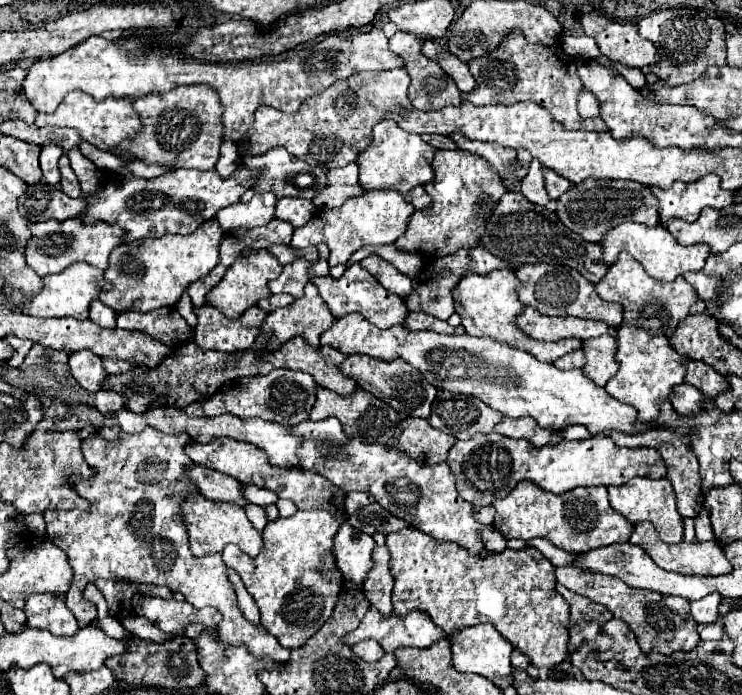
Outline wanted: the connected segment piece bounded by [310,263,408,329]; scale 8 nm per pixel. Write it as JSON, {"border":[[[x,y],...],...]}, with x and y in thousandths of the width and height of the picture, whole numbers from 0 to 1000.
{"border":[[[482,378],[472,381],[464,396],[458,401],[450,399],[418,399],[418,404],[429,413],[429,422],[434,424],[434,430],[439,433],[439,439],[445,442],[450,459],[466,456],[472,450],[485,450],[491,453],[491,459],[496,459],[499,465],[504,465],[512,473],[526,473],[531,468],[544,465],[550,445],[544,439],[544,430],[539,430],[534,422],[520,419],[512,407],[507,407],[507,401]]]}

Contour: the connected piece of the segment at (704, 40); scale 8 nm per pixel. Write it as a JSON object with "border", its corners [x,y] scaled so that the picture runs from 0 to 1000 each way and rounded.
{"border":[[[900,13],[884,16],[860,33],[863,50],[887,65],[889,88],[876,96],[881,108],[903,122],[930,119],[943,111],[957,94],[978,94],[978,45],[968,24],[957,24],[941,13]]]}

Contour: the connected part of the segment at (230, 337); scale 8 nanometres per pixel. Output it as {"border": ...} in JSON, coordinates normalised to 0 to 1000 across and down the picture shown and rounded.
{"border":[[[286,439],[261,442],[261,450],[267,456],[264,468],[267,499],[305,508],[337,502],[358,459],[358,447],[348,442],[332,445],[321,459],[305,459],[299,447],[294,447]]]}

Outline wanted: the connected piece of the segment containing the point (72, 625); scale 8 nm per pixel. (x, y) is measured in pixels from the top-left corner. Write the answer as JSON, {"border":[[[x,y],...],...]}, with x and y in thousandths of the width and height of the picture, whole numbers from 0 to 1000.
{"border":[[[51,853],[40,856],[32,873],[35,899],[46,905],[62,905],[70,914],[100,914],[108,899],[86,868],[86,856]]]}

